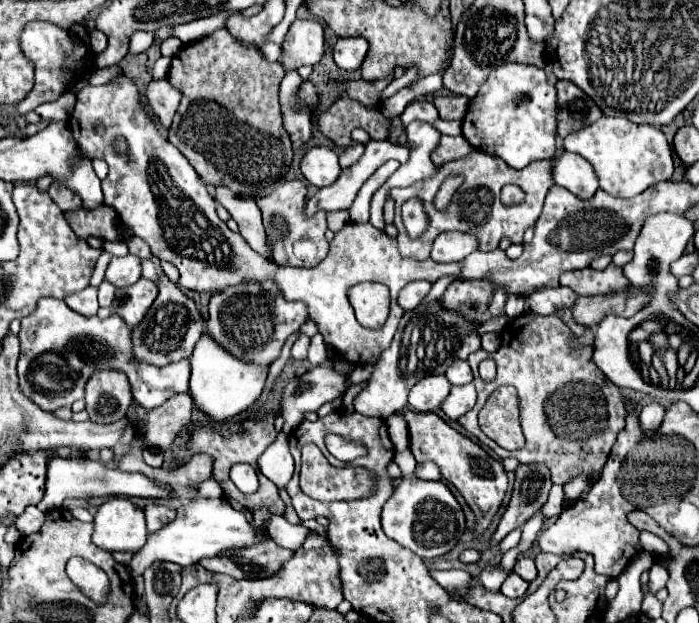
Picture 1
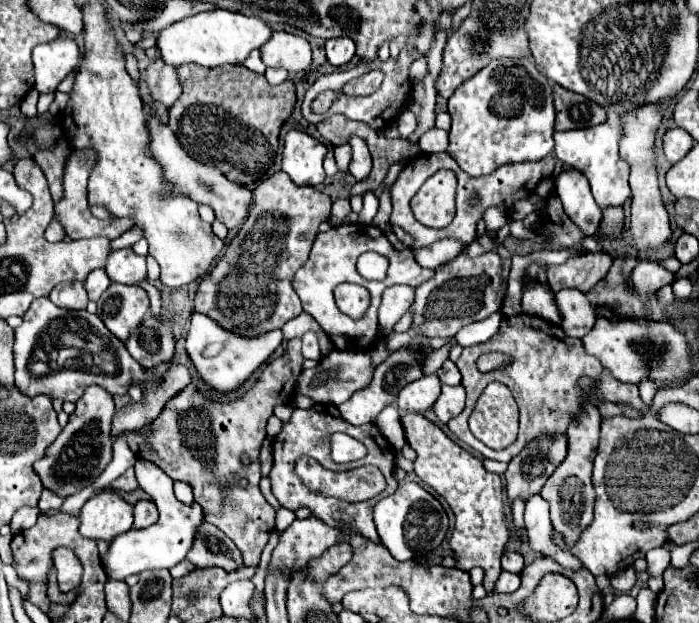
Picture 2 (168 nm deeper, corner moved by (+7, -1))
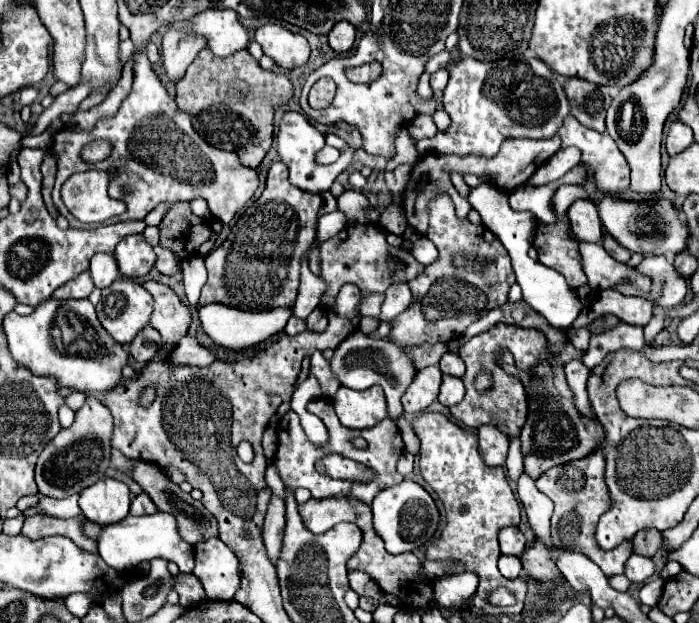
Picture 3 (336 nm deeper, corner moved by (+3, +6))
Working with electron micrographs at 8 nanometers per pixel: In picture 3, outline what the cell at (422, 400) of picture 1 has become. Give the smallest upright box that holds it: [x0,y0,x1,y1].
[402,367,442,415]

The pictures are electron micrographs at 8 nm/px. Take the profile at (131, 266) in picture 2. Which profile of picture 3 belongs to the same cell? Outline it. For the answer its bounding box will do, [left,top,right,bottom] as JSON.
[116,235,156,277]

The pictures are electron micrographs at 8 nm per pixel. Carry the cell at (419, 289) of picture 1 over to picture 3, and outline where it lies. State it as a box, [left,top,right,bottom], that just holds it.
[382,283,412,321]

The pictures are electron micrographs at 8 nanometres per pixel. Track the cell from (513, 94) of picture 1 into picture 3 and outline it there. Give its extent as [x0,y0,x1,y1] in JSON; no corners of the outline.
[416,51,570,157]

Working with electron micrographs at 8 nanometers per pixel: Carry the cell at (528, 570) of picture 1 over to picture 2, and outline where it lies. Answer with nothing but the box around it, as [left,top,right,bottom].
[502,552,524,574]

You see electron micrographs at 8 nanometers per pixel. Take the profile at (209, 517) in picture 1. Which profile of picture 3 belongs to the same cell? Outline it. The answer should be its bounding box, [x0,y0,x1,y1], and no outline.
[98,513,194,573]

